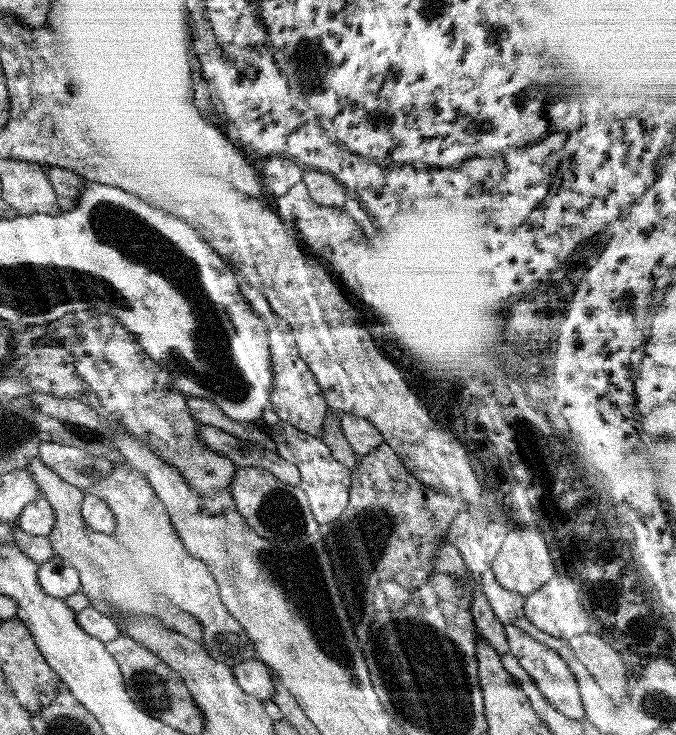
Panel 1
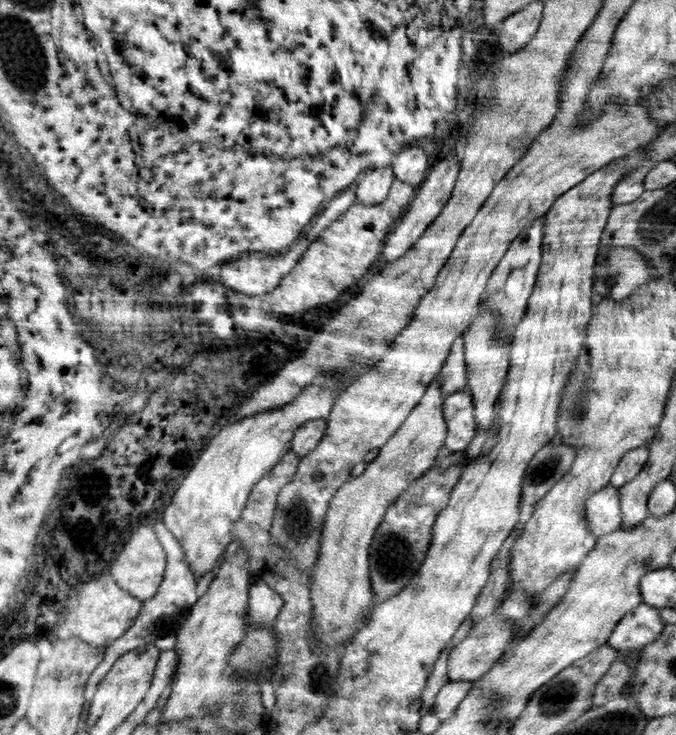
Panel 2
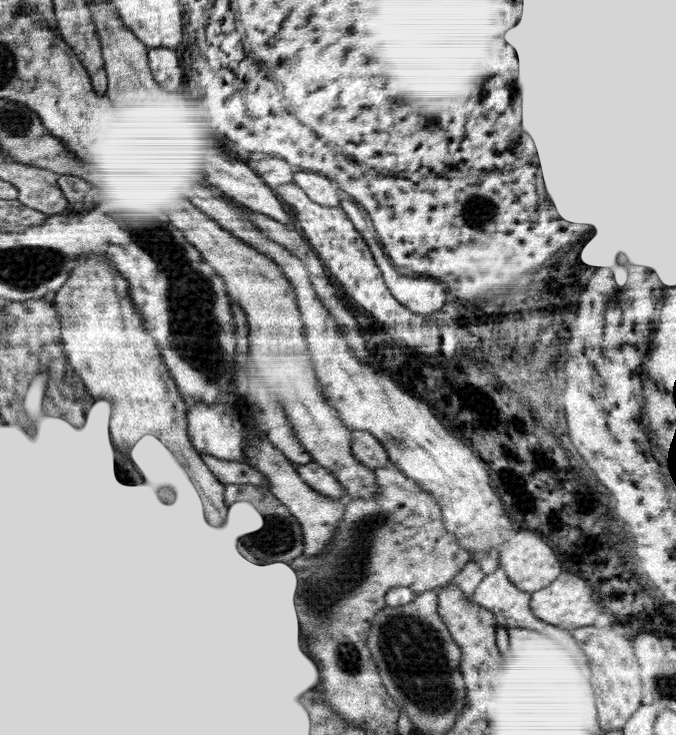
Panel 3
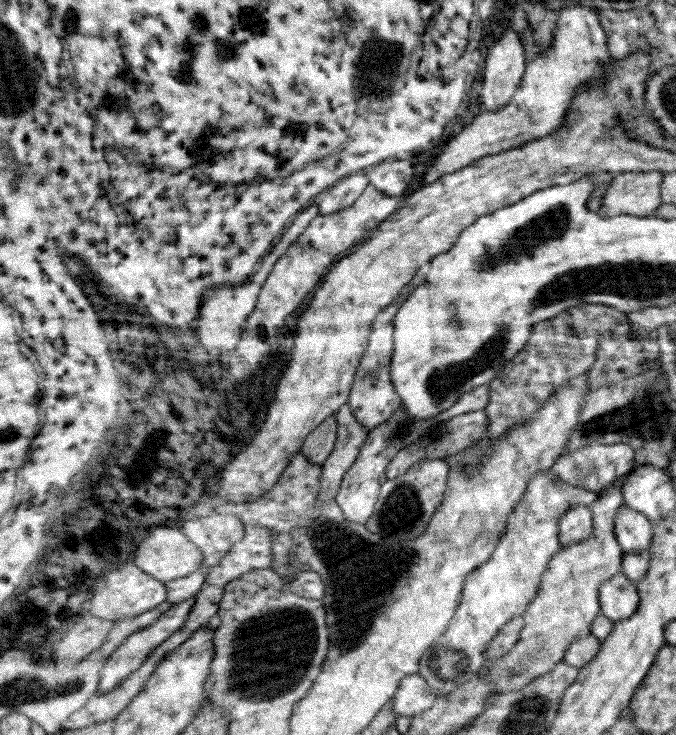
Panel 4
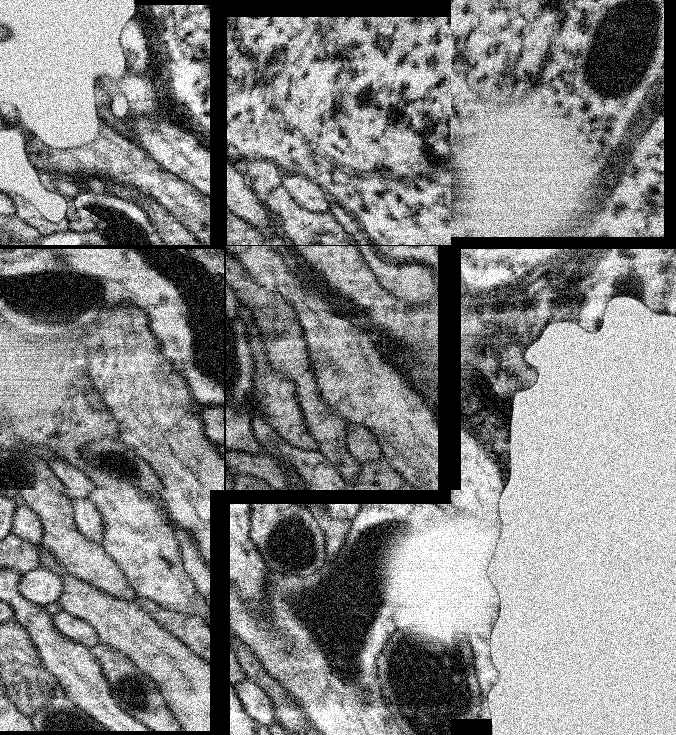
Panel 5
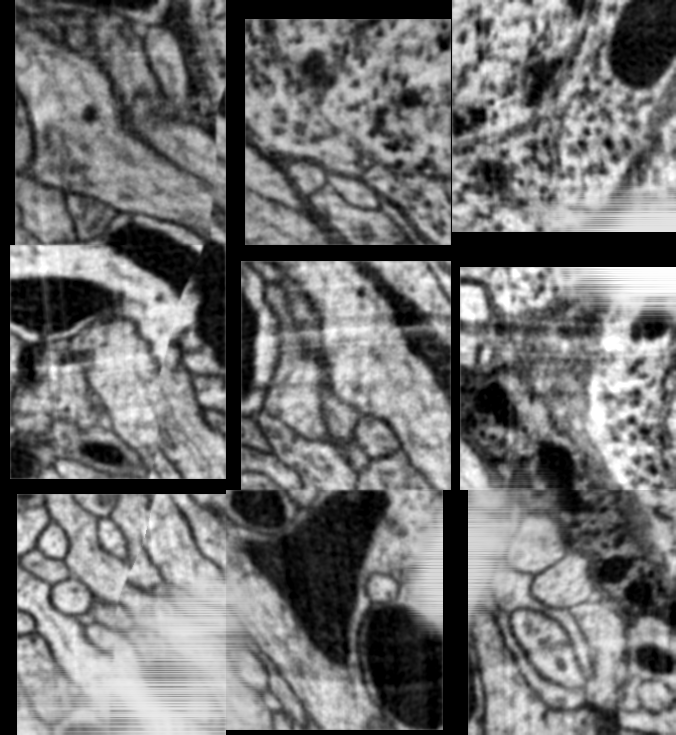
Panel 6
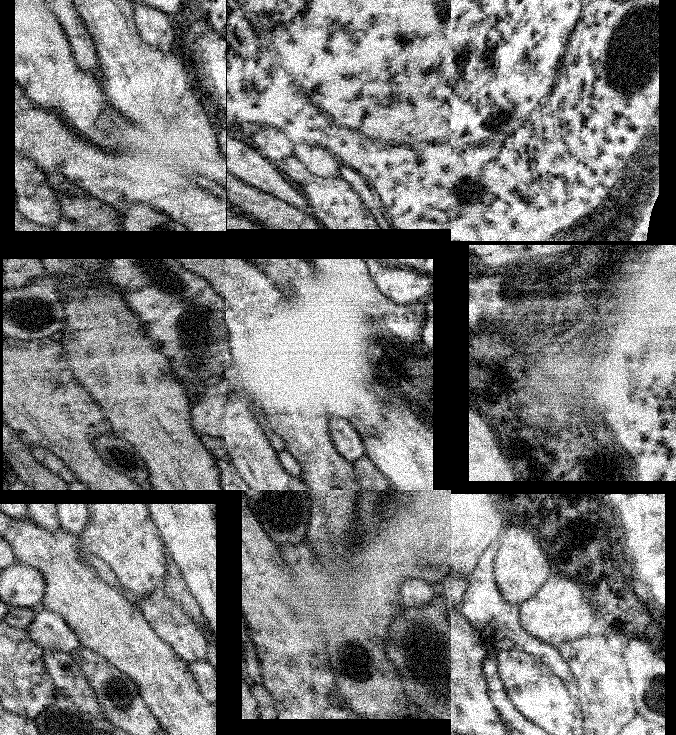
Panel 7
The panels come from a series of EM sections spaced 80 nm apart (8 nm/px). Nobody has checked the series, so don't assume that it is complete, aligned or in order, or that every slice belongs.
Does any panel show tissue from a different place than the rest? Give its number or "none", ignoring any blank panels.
none

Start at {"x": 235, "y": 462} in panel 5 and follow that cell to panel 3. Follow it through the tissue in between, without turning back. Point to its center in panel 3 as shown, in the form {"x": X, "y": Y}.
{"x": 230, "y": 473}

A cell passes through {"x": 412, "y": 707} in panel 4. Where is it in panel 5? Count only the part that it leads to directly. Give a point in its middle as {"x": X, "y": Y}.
{"x": 256, "y": 703}

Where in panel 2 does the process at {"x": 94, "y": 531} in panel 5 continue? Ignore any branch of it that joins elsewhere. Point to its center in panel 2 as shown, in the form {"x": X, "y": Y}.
{"x": 602, "y": 511}

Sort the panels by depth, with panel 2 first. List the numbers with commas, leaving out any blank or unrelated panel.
2, 7, 3, 5, 6, 1, 4

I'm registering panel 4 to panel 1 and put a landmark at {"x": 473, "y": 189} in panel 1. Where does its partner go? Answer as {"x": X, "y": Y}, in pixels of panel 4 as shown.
{"x": 191, "y": 204}

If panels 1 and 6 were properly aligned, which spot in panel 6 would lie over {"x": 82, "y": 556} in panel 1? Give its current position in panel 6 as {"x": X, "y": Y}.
{"x": 100, "y": 579}

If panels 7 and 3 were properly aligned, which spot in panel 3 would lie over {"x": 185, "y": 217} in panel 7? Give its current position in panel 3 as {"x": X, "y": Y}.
{"x": 171, "y": 219}

